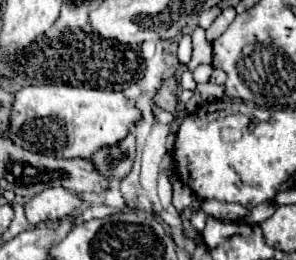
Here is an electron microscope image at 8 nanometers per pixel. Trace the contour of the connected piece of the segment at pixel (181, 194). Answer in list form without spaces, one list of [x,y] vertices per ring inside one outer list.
[[[172,181],[172,203],[174,203],[174,207],[180,211],[180,209],[184,209],[184,205],[190,205],[192,201],[194,201],[192,189],[188,189],[188,185],[184,185],[180,181]]]

